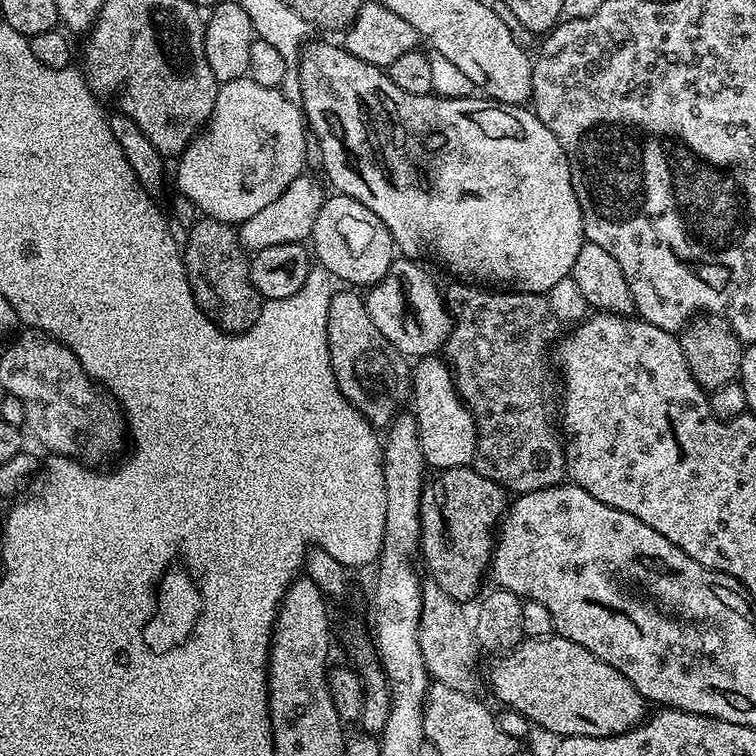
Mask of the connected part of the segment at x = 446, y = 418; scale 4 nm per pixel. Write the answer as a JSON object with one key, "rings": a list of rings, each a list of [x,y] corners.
{"rings":[[[436,354],[417,359],[411,377],[410,404],[418,422],[418,442],[422,446],[425,465],[429,469],[436,468],[432,470],[469,467],[476,459],[476,423],[470,410],[464,405],[460,391],[456,388],[456,382],[452,379],[452,369],[448,367],[448,361]]]}

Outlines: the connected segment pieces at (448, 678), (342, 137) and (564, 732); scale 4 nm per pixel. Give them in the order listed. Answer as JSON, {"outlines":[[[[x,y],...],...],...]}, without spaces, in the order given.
{"outlines":[[[[431,582],[421,583],[422,614],[420,615],[420,649],[428,675],[437,684],[445,684],[459,692],[475,693],[476,652],[478,645],[474,635],[474,624],[464,613],[465,605],[450,598],[442,586]]],[[[313,39],[311,42],[304,44],[300,49],[300,57],[298,63],[298,71],[301,82],[301,100],[302,111],[307,127],[314,135],[317,136],[317,143],[321,147],[321,156],[319,163],[324,164],[324,172],[328,175],[328,180],[333,184],[335,191],[341,196],[349,196],[358,202],[362,202],[362,206],[366,206],[366,210],[374,210],[374,214],[378,214],[378,218],[382,218],[382,222],[386,226],[386,230],[392,236],[393,245],[397,249],[400,248],[405,257],[408,258],[424,258],[420,256],[433,256],[440,264],[445,264],[450,271],[453,272],[453,277],[463,278],[468,282],[483,282],[488,286],[503,286],[508,290],[518,292],[538,292],[541,294],[551,293],[551,288],[555,284],[560,284],[563,280],[567,281],[572,274],[574,266],[574,258],[578,258],[578,250],[582,250],[582,246],[586,243],[584,239],[584,223],[582,222],[582,210],[578,206],[578,198],[574,194],[574,186],[572,185],[572,175],[570,174],[570,166],[566,162],[566,154],[562,150],[562,146],[558,146],[558,138],[554,138],[554,134],[550,134],[550,130],[546,130],[546,126],[538,117],[535,111],[529,110],[527,107],[519,104],[498,104],[487,98],[479,98],[480,100],[469,99],[467,102],[461,102],[459,99],[444,99],[435,94],[426,96],[415,96],[414,94],[406,94],[402,90],[398,90],[398,86],[394,86],[394,82],[390,79],[387,71],[382,68],[375,68],[372,64],[362,62],[362,58],[354,58],[354,54],[347,52],[339,43],[327,44],[324,40]]],[[[559,634],[545,636],[543,640],[521,640],[517,648],[505,652],[488,672],[488,684],[501,700],[504,708],[513,708],[532,721],[537,729],[545,728],[556,738],[565,736],[620,736],[643,724],[646,719],[646,701],[638,689],[606,662],[599,660],[586,646],[570,642]]]]}

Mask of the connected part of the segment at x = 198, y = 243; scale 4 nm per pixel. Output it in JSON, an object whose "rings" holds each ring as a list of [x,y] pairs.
{"rings":[[[200,218],[187,232],[188,241],[182,244],[184,268],[200,309],[225,332],[244,332],[254,326],[262,297],[250,278],[250,256],[240,244],[237,229],[220,220]]]}

